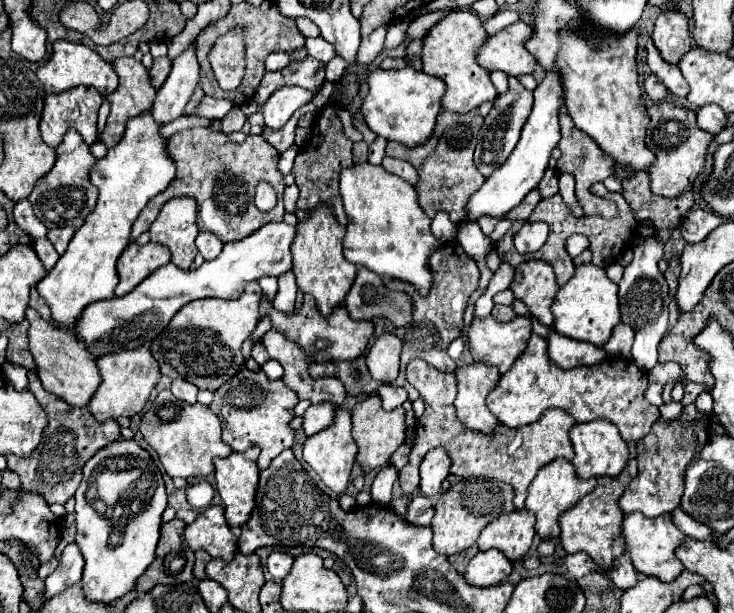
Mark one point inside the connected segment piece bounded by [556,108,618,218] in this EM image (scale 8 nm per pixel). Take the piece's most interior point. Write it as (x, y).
(582, 158)

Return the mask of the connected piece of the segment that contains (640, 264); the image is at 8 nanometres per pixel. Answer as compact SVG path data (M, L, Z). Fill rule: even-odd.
M646 238L642 244L634 248L634 260L624 268L622 282L626 284L626 296L620 298L620 320L622 324L628 324L636 332L636 340L630 350L630 362L636 364L640 370L648 372L654 368L658 360L658 344L668 332L668 284L664 280L664 274L658 270L658 260L664 256L664 244L660 244L654 238Z

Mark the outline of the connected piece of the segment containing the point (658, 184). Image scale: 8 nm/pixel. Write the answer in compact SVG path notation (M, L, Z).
M668 100L652 104L648 108L648 116L650 116L650 124L646 128L644 140L646 140L646 146L656 154L656 160L648 168L650 190L654 194L674 198L682 194L688 186L692 186L698 174L704 170L712 134L696 126L696 112Z

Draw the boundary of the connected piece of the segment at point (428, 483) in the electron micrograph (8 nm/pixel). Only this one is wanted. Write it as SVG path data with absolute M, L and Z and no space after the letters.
M436 448L428 454L420 466L420 490L424 496L434 496L440 492L442 482L450 474L450 458L442 448Z

